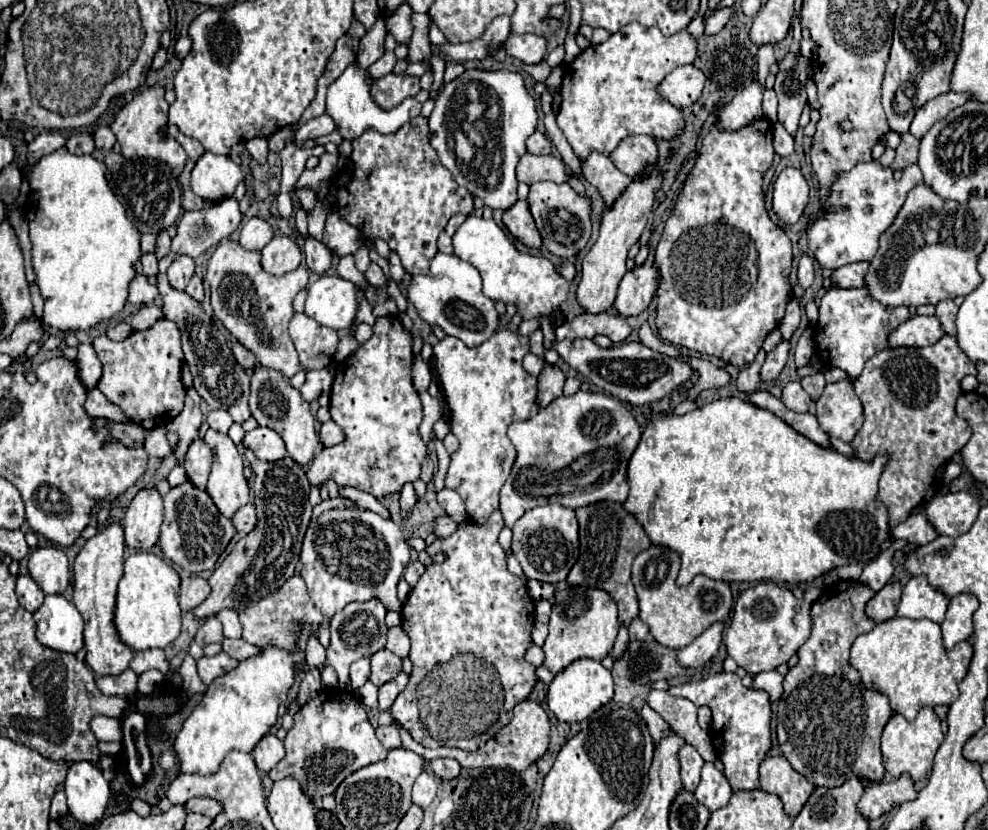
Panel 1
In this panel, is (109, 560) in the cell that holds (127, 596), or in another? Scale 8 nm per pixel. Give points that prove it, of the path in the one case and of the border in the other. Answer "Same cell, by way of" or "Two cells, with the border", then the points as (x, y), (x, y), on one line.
Two cells, with the border (126, 555), (123, 564), (123, 575), (117, 588), (113, 622), (120, 641), (135, 653)

